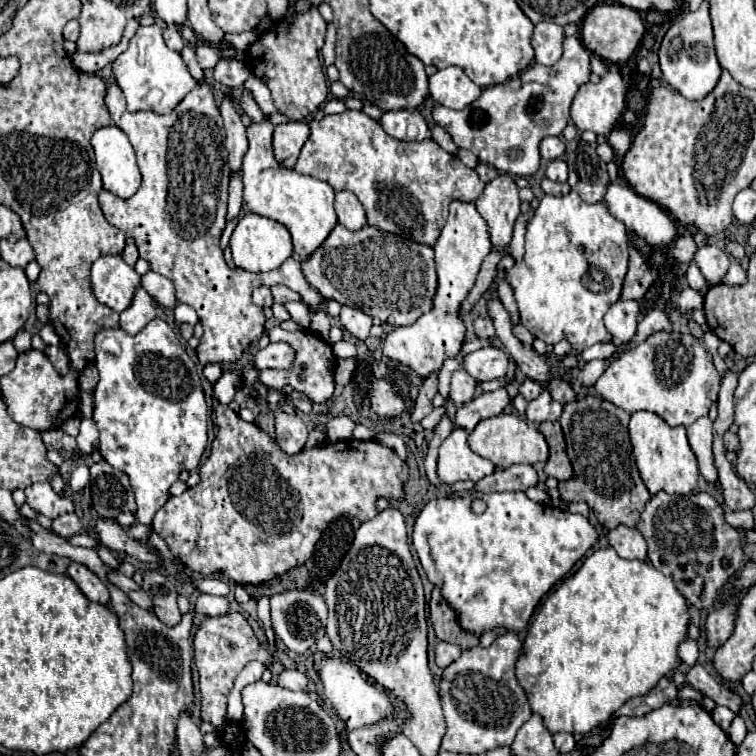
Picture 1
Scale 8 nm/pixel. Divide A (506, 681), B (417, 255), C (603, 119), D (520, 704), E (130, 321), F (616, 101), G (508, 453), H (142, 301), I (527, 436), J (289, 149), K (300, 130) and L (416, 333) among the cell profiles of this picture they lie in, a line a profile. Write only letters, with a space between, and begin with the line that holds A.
A D
B
C F
E H
G I
J K
L

